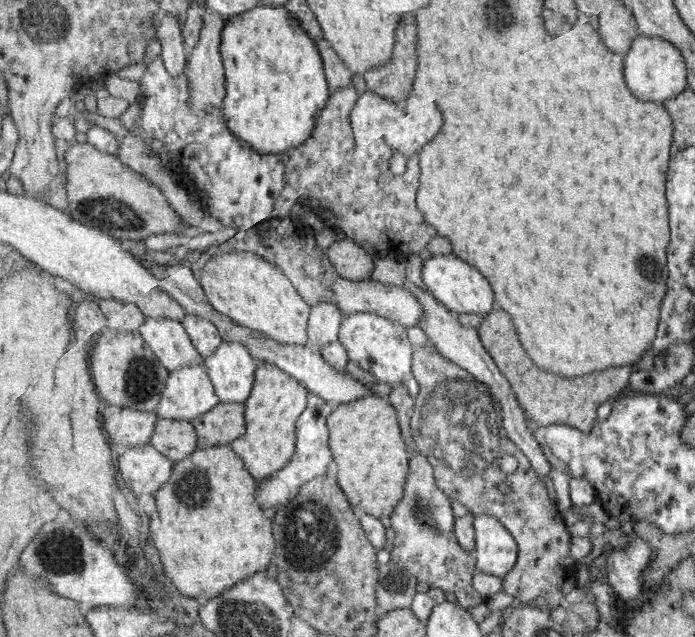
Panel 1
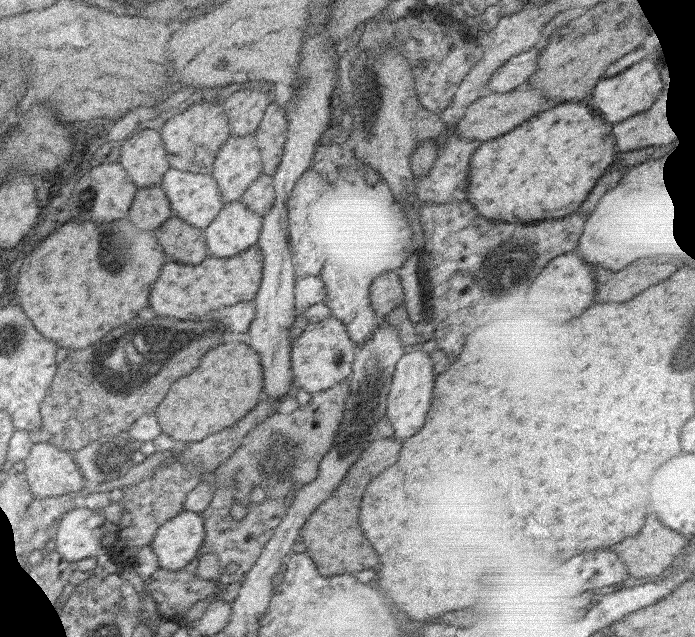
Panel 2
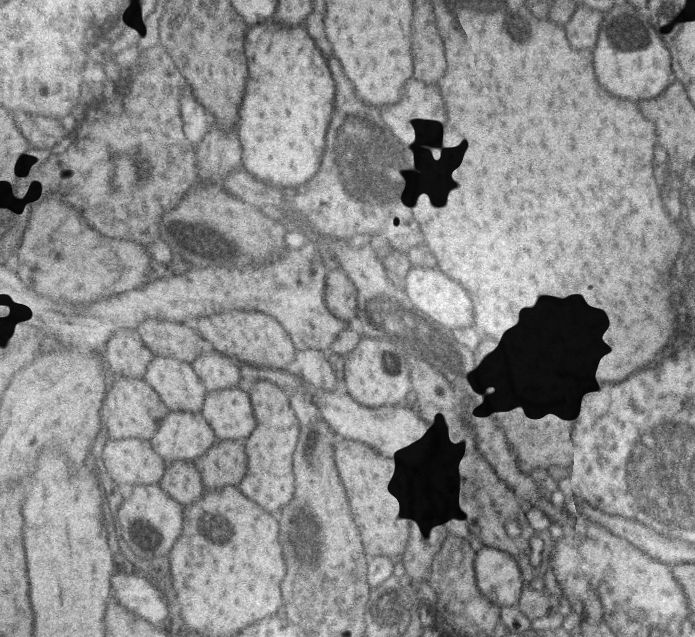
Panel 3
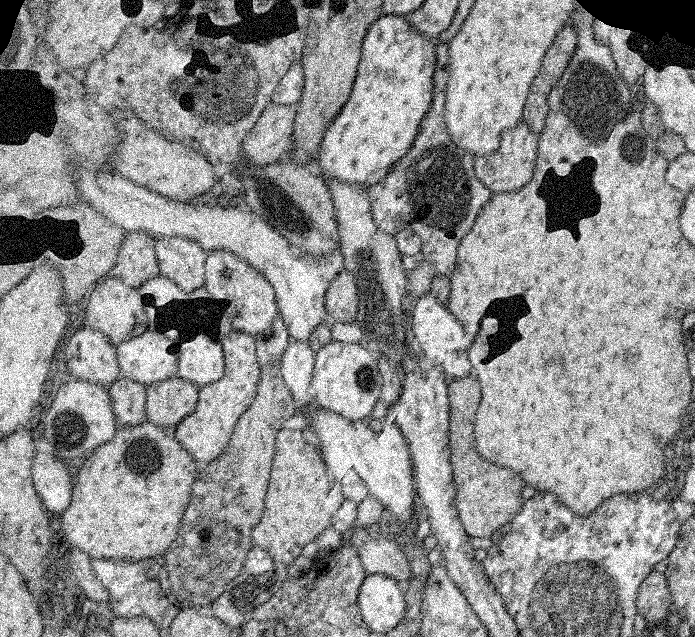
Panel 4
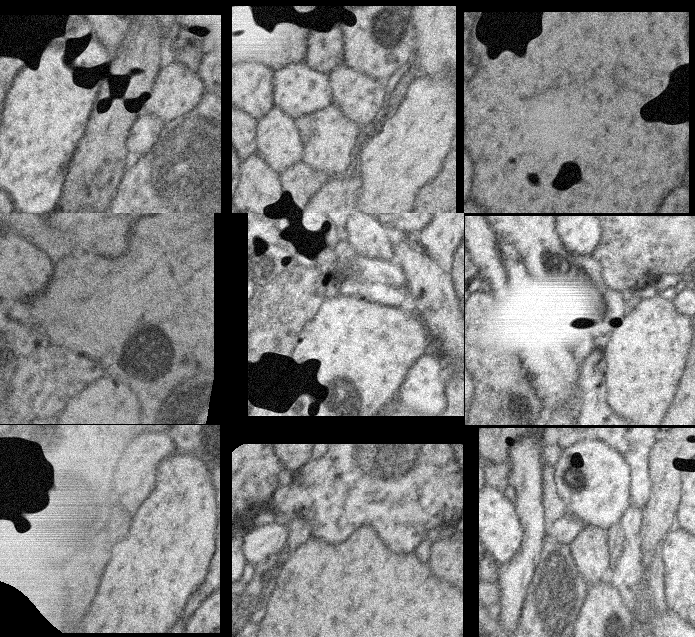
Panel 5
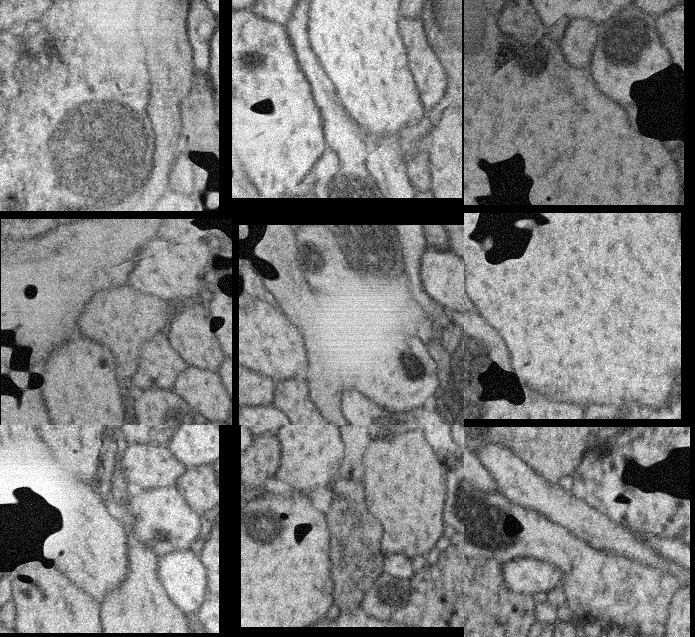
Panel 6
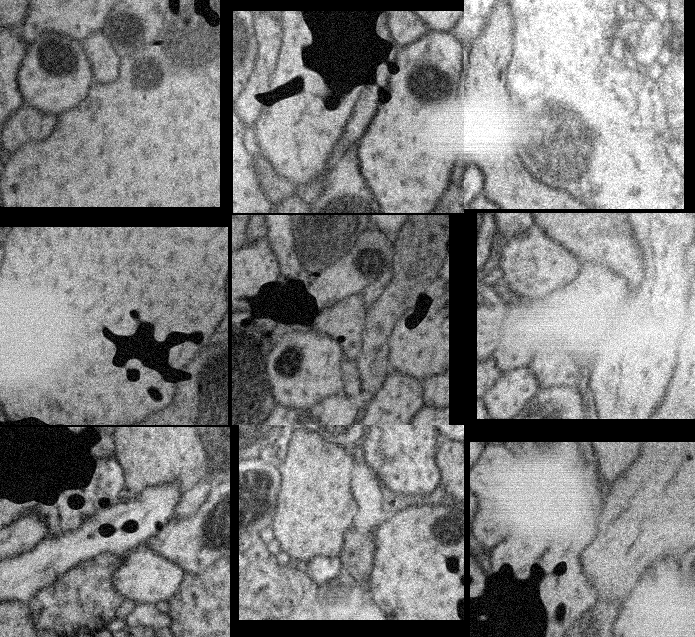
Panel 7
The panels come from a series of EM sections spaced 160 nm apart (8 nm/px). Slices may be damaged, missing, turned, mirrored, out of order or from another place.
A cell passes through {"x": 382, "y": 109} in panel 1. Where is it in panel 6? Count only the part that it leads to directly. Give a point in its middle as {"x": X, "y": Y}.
{"x": 431, "y": 78}

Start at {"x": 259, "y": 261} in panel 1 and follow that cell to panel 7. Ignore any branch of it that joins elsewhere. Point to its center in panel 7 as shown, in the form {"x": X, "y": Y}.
{"x": 432, "y": 337}

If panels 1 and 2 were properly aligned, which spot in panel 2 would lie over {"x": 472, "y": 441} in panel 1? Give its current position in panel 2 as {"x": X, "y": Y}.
{"x": 270, "y": 473}

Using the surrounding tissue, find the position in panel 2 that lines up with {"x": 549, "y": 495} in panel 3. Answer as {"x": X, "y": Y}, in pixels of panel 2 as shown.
{"x": 275, "y": 565}

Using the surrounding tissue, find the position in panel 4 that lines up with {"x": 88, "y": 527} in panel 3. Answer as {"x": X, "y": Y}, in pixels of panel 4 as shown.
{"x": 19, "y": 385}

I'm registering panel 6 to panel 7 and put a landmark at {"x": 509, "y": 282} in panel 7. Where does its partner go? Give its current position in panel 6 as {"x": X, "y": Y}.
{"x": 209, "y": 289}

